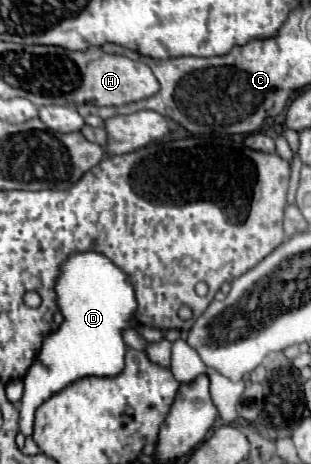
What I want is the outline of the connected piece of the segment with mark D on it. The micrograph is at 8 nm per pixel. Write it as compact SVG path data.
M94 250L72 252L60 264L54 292L56 292L56 304L64 316L64 322L54 332L44 336L42 346L36 354L36 360L32 362L32 366L28 368L28 372L22 378L24 394L20 400L20 432L24 436L32 436L34 412L52 394L60 392L62 388L66 388L72 382L86 378L86 376L118 376L126 366L126 350L128 350L122 334L128 328L138 328L138 324L134 320L136 308L138 308L134 284L130 282L128 274L120 266L116 266L108 256L104 256L100 252L94 252Z

